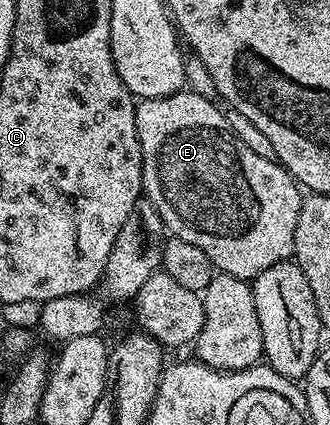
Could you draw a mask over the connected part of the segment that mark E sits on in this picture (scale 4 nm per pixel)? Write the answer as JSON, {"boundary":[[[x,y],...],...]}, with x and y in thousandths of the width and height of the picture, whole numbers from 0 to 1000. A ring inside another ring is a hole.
{"boundary":[[[555,209],[509,228],[436,233],[415,245],[412,313],[424,322],[424,360],[430,362],[430,454],[436,466],[467,485],[473,501],[485,501],[491,527],[503,532],[506,546],[524,560],[570,567],[582,576],[597,576],[615,595],[630,595],[630,614],[648,628],[652,640],[764,661],[779,647],[800,642],[800,633],[812,633],[839,619],[870,616],[888,602],[891,569],[897,567],[897,520],[909,520],[909,492],[921,459],[906,433],[894,431],[852,384],[764,360],[764,351],[752,351],[752,341],[739,341],[739,332],[727,332],[727,322],[715,322],[715,313],[703,313],[676,254],[658,240],[648,245],[648,238],[645,231],[597,224],[582,212]]]}

